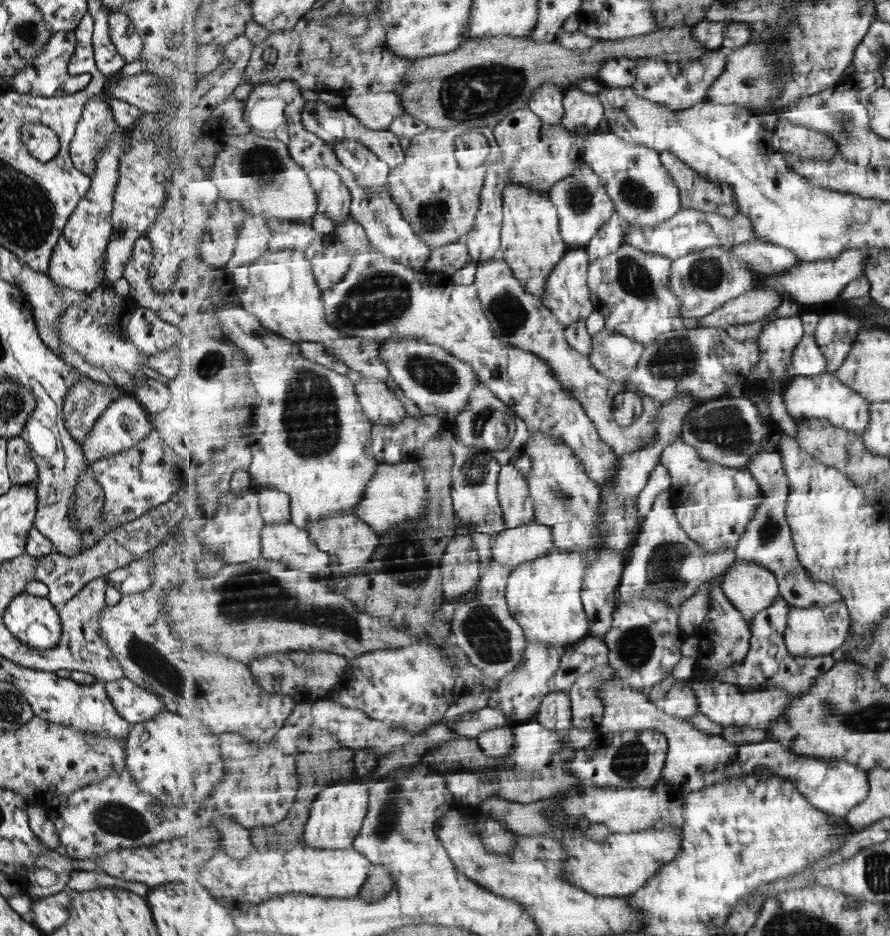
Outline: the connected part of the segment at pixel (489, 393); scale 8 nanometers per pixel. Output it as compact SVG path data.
M482 381L470 396L467 409L457 417L456 426L464 445L485 449L502 467L515 465L526 454L530 436L527 424Z

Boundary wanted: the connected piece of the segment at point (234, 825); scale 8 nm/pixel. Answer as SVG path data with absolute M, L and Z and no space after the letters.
M221 812L213 815L213 824L220 829L224 839L224 846L227 852L238 859L244 859L249 856L253 850L251 843L251 834L249 829L237 822L231 815L223 816Z

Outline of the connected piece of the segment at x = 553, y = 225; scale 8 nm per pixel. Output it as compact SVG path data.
M509 183L505 187L503 204L504 221L500 257L507 261L517 280L520 280L530 293L542 298L548 276L570 249L561 234L556 204L553 204L548 192L542 193L517 183Z

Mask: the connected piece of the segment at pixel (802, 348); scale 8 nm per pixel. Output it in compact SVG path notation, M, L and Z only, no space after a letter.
M806 334L792 356L794 376L820 375L828 372L828 360L814 335Z

